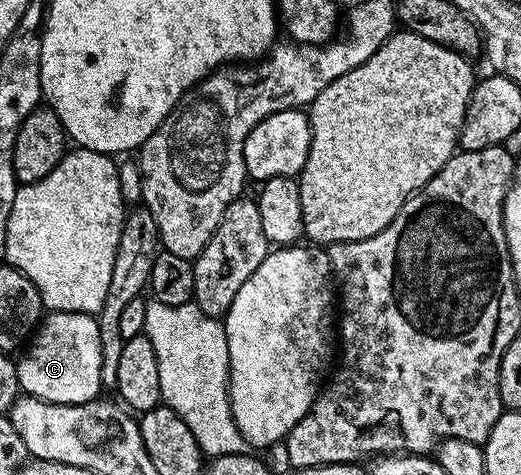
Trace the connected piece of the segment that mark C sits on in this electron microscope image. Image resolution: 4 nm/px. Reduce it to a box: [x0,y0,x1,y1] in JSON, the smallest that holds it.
[16,310,103,405]

